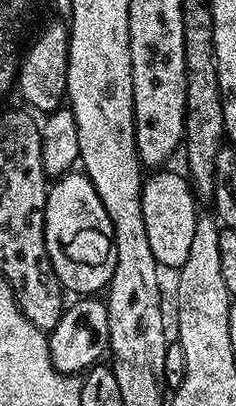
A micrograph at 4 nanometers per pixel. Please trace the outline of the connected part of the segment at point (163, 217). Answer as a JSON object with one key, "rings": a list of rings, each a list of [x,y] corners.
{"rings":[[[160,169],[149,174],[142,189],[142,221],[146,221],[146,237],[161,268],[179,269],[190,253],[194,225],[198,218],[198,200],[192,193],[191,182],[176,171]]]}

